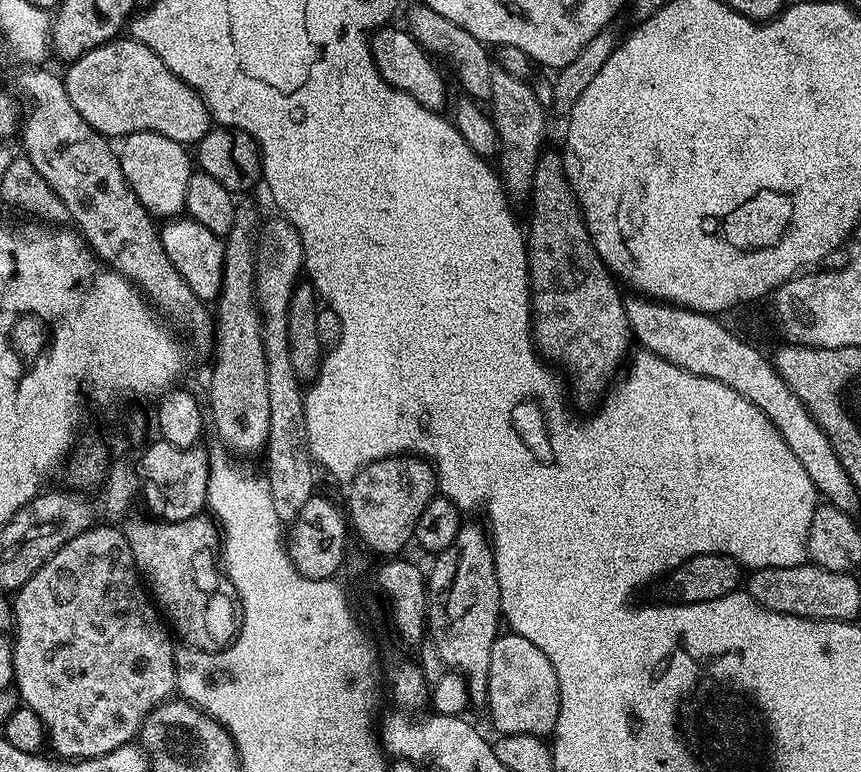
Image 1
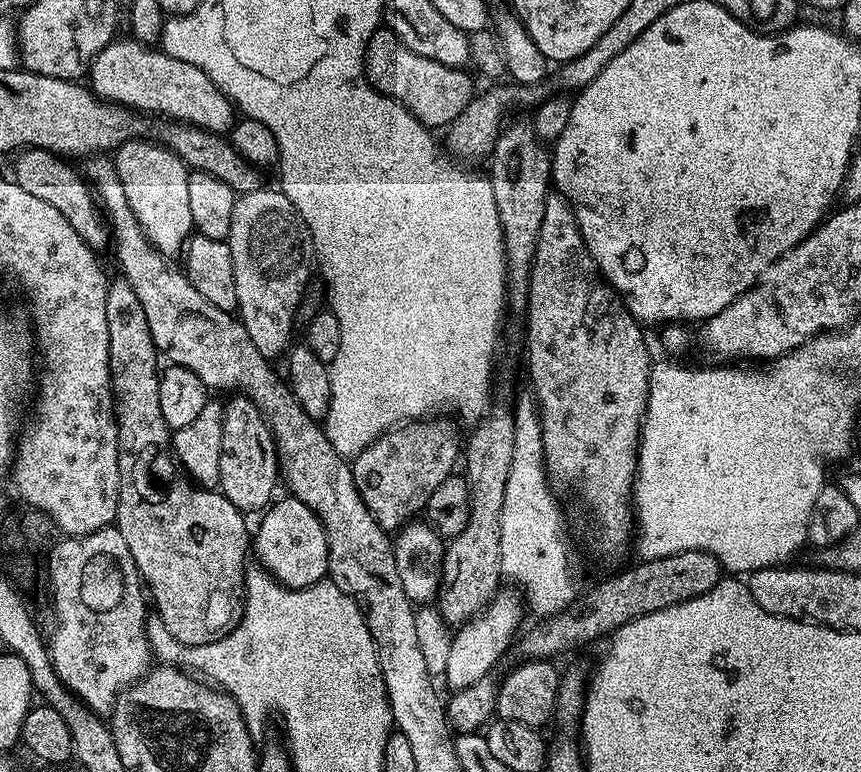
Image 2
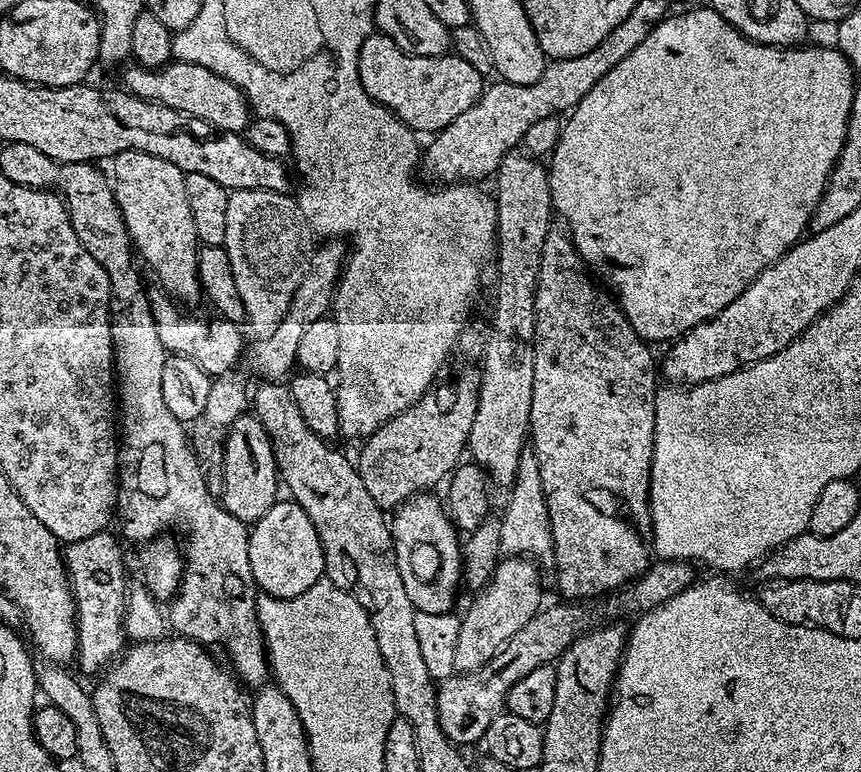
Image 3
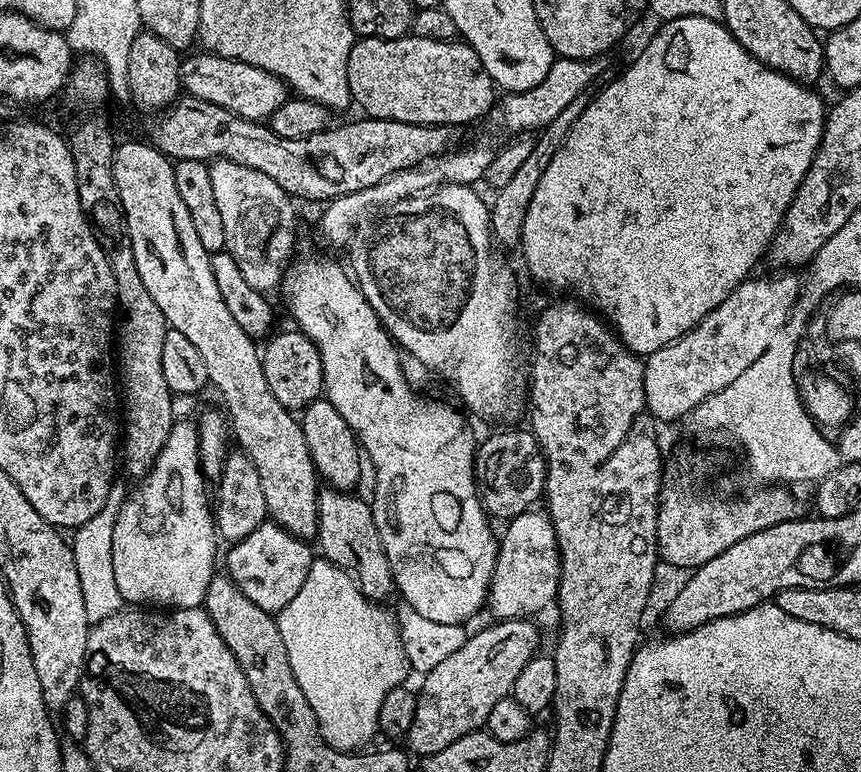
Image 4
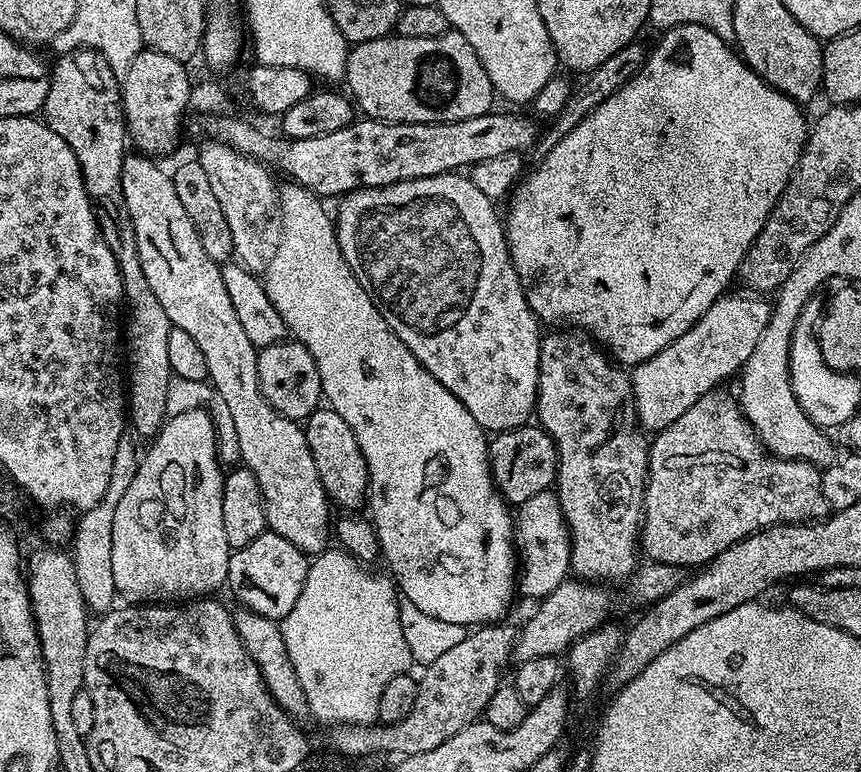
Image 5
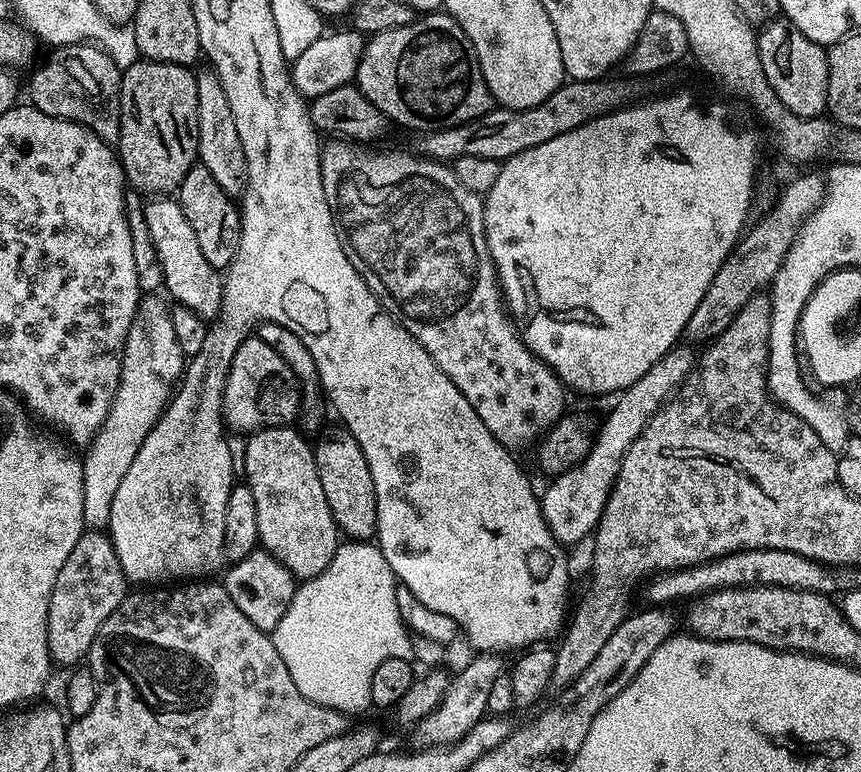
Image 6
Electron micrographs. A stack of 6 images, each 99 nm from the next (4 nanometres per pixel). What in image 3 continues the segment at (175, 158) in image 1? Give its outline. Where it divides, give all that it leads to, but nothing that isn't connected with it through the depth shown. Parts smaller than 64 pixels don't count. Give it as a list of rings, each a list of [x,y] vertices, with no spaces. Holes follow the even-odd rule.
[[[134,149],[118,153],[110,160],[116,201],[124,215],[135,251],[148,263],[168,292],[180,300],[192,300],[202,292],[202,276],[198,271],[198,241],[190,206],[186,206],[184,173],[174,162]]]

